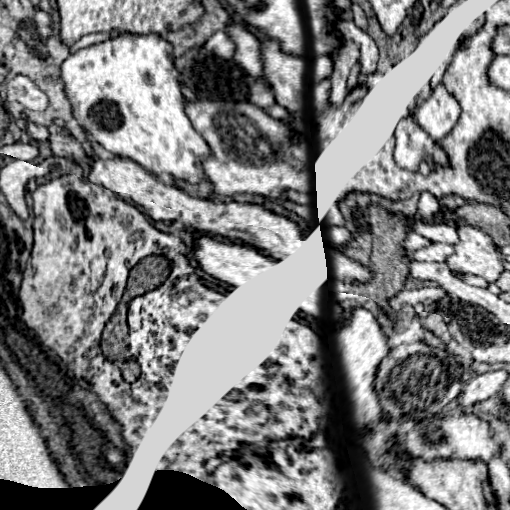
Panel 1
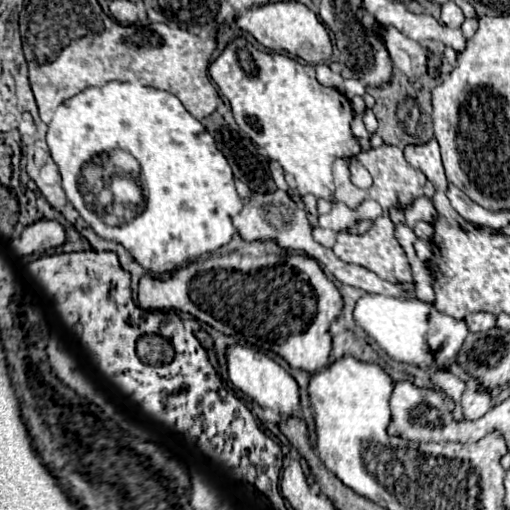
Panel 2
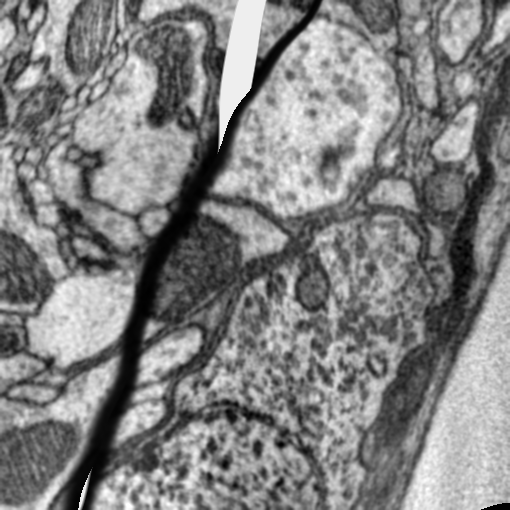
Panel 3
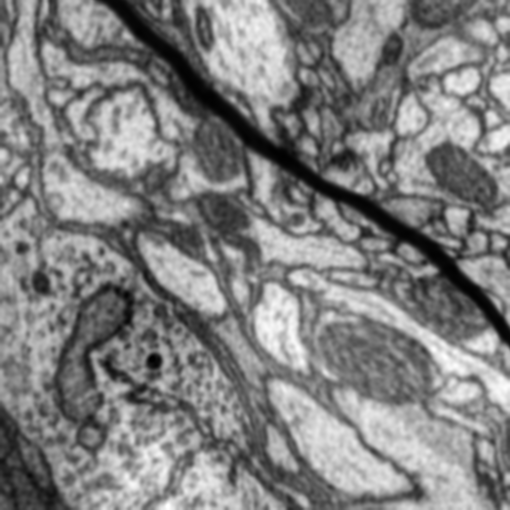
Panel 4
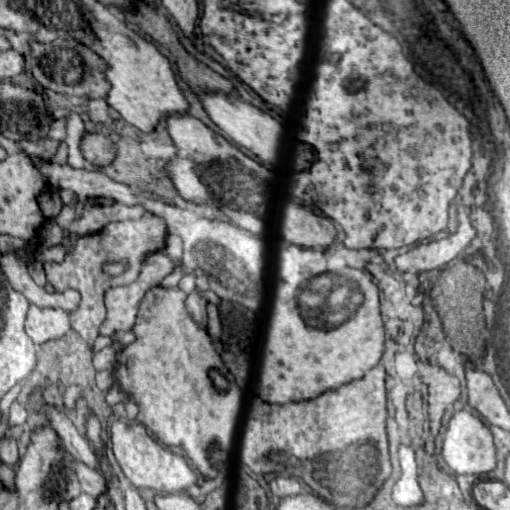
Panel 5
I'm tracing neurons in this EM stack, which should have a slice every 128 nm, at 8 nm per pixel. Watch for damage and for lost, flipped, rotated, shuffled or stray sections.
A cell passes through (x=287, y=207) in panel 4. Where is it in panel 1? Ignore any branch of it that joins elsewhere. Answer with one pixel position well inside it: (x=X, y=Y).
(x=338, y=236)

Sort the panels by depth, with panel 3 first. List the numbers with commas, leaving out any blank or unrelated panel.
3, 2, 5, 1, 4

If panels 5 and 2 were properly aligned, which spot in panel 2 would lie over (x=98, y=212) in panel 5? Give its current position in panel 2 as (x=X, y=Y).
(x=396, y=261)

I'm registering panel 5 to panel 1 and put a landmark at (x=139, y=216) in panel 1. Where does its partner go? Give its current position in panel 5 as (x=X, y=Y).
(x=333, y=216)

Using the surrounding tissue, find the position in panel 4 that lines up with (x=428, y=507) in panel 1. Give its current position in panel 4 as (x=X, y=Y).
(x=430, y=492)

